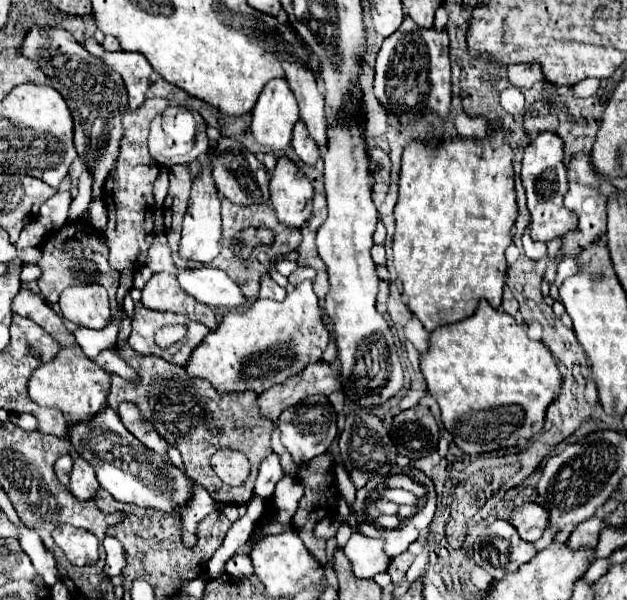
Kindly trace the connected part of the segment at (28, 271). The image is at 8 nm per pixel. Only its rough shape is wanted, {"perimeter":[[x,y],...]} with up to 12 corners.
{"perimeter":[[26,263],[20,273],[21,282],[35,281],[41,276],[37,264]]}

